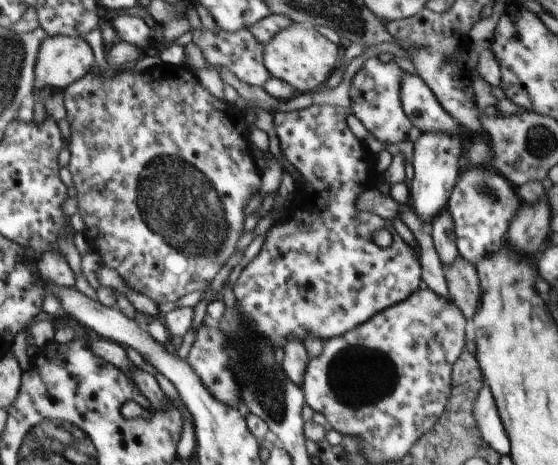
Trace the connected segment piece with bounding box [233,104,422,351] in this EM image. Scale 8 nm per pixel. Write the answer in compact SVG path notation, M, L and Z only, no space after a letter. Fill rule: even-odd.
M317 104L291 112L273 111L272 115L279 146L289 164L300 173L304 180L300 185L312 193L309 199L313 201L298 205L288 202L281 221L275 222L266 233L259 254L241 271L233 292L240 320L248 322L262 338L271 342L274 351L284 348L288 338L304 344L308 334L322 342L344 336L378 312L400 304L420 288L422 266L416 251L400 237L391 220L356 208L358 194L374 187L370 181L374 156L348 128L345 108ZM381 228L391 231L393 242L390 247L380 248L374 243L372 234Z

